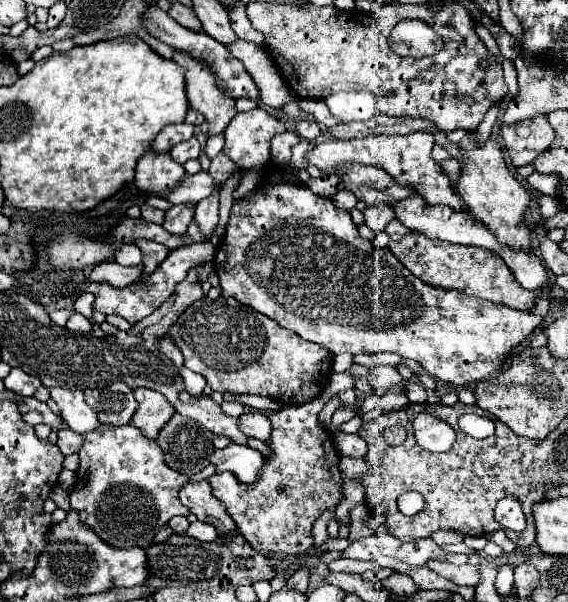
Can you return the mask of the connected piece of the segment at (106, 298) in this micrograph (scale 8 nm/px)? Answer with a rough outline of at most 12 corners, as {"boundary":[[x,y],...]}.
{"boundary":[[217,246],[171,250],[149,282],[117,290],[71,280],[61,294],[95,294],[93,308],[127,322],[149,316]]}

